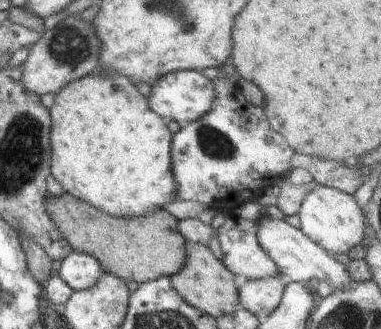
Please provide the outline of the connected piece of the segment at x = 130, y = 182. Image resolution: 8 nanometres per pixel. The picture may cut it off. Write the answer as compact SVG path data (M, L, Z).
M97 71L91 75L78 78L69 84L66 84L59 92L56 92L54 104L50 108L51 132L50 132L50 173L55 180L61 184L65 193L81 199L100 211L113 215L114 217L132 217L143 216L151 211L162 208L162 204L167 201L177 200L177 183L172 171L172 156L170 153L172 147L172 132L169 131L167 124L169 119L155 114L154 110L149 108L148 98L139 92L139 89L133 84L131 79L125 75L120 75L113 71Z

